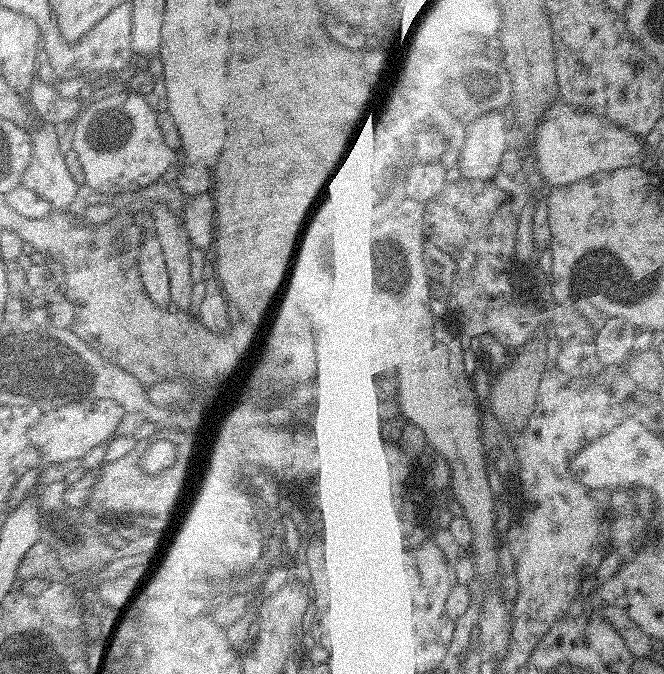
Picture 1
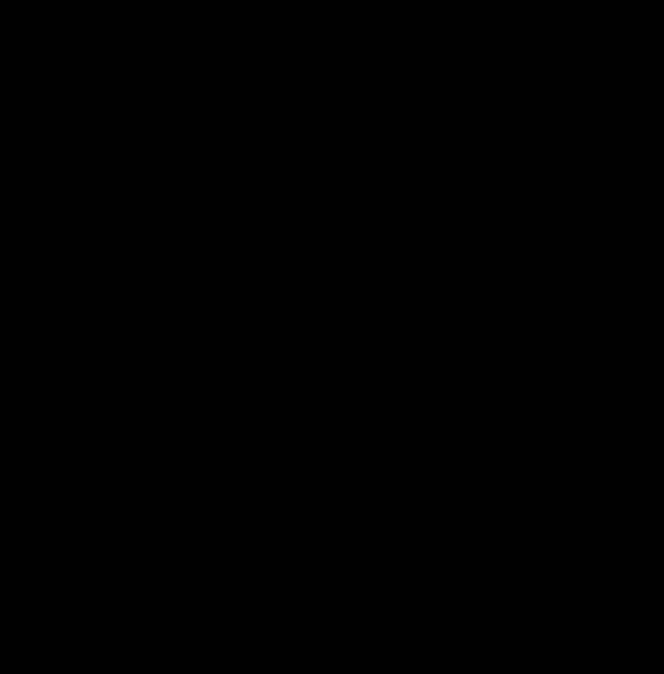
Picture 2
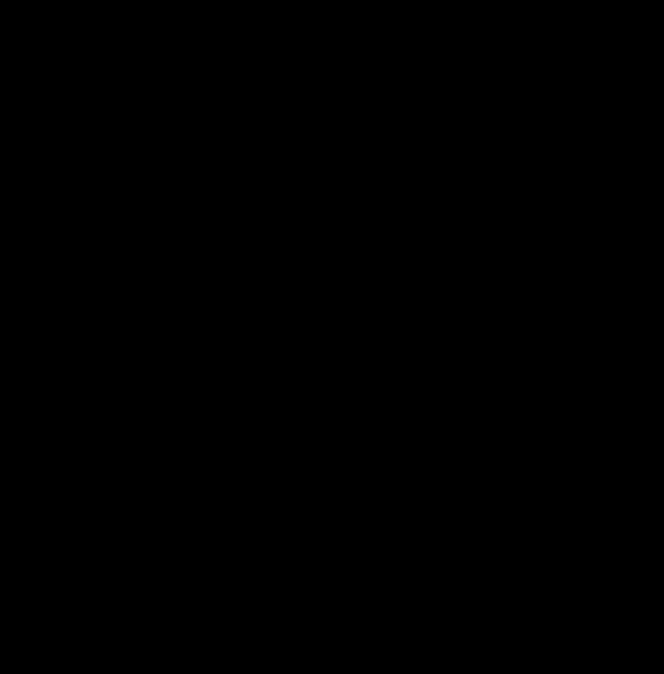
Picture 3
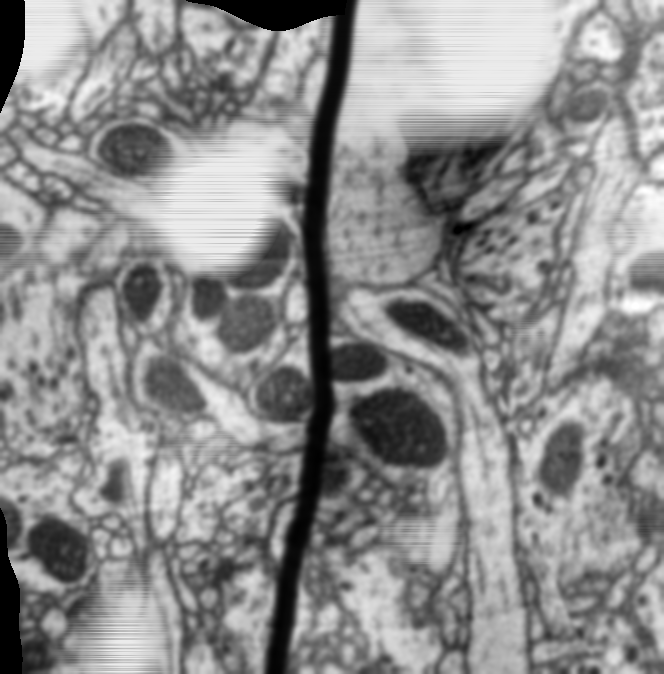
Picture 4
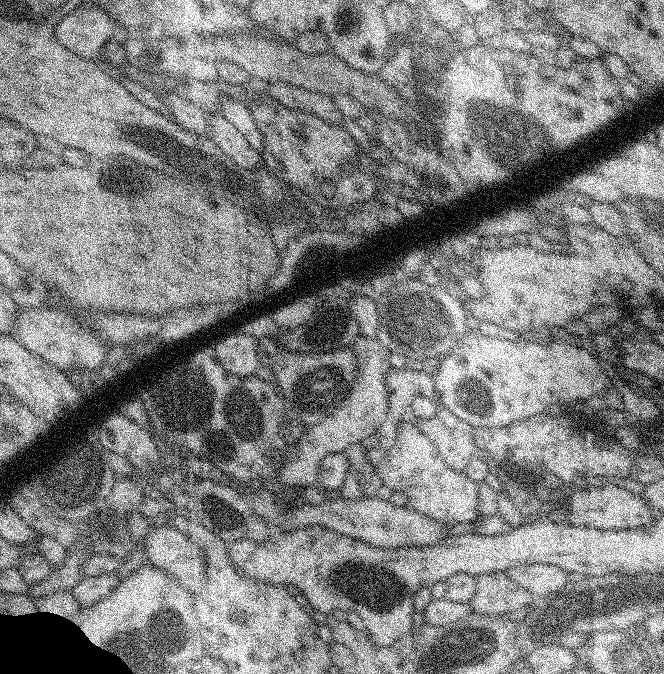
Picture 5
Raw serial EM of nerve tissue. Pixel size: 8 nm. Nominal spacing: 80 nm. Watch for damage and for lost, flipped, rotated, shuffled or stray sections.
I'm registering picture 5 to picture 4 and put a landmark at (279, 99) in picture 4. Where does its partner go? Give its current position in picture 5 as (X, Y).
(61, 397)

